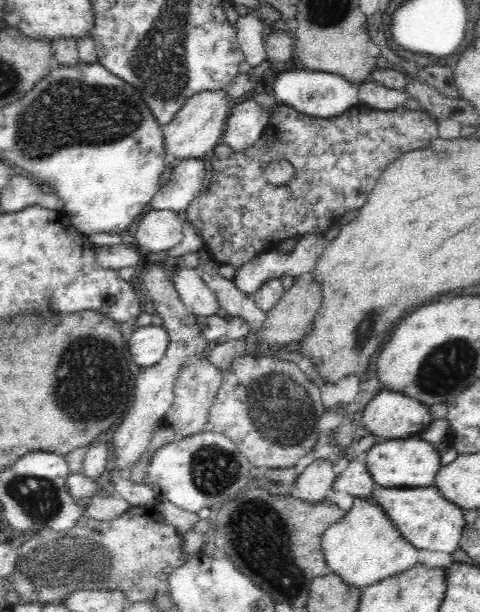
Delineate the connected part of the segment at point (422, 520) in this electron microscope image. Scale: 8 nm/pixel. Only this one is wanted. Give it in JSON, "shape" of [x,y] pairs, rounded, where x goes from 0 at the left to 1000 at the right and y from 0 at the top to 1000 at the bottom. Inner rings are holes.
{"shape":[[[902,794],[863,797],[794,797],[777,799],[769,809],[773,820],[785,820],[810,851],[827,859],[835,876],[856,886],[871,899],[919,900],[942,905],[956,891],[967,863],[965,833],[929,817],[917,802]]]}

